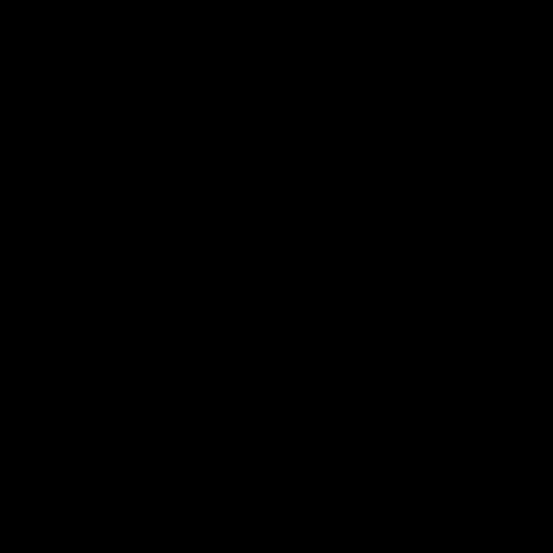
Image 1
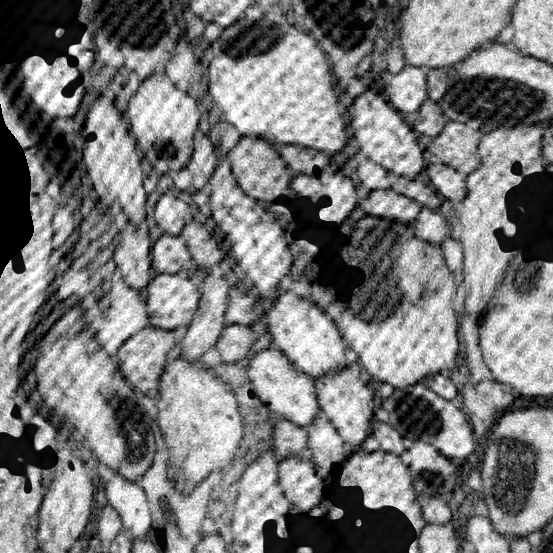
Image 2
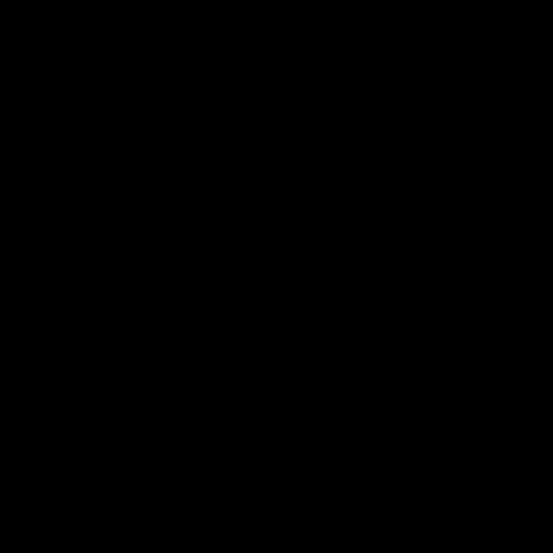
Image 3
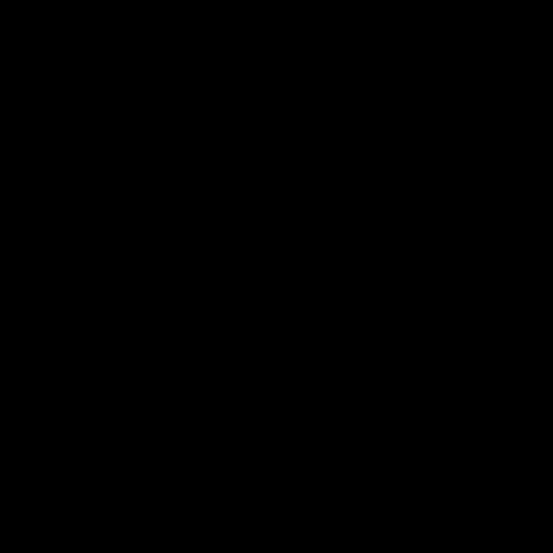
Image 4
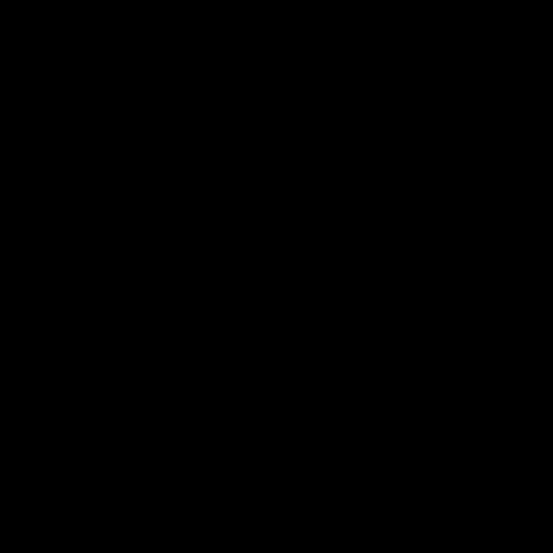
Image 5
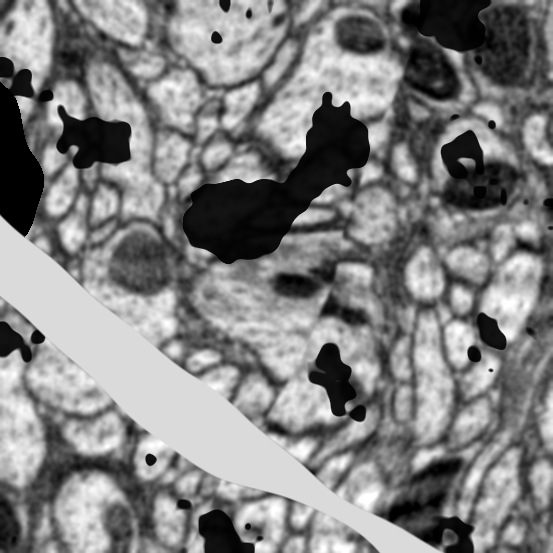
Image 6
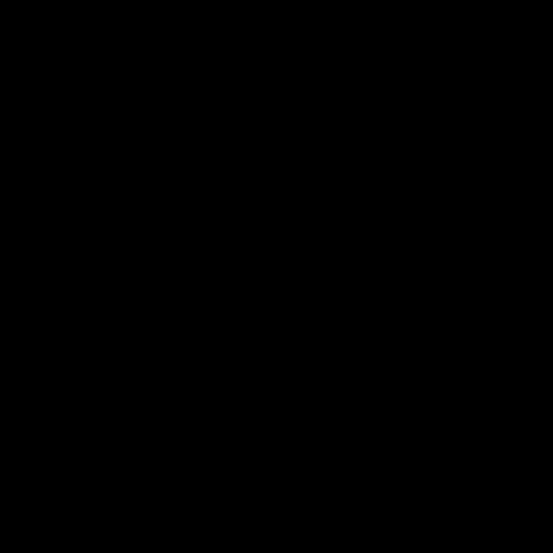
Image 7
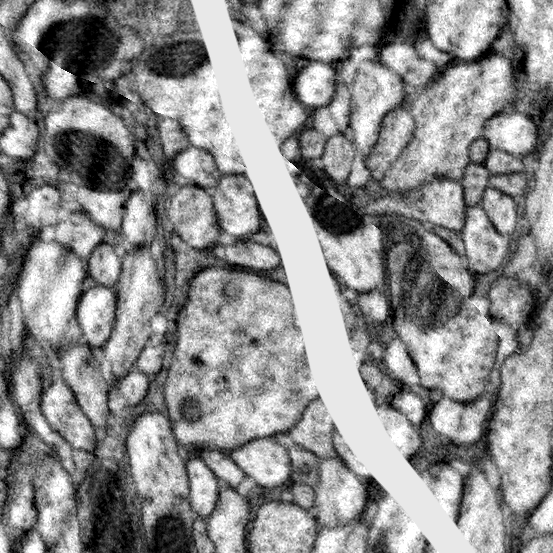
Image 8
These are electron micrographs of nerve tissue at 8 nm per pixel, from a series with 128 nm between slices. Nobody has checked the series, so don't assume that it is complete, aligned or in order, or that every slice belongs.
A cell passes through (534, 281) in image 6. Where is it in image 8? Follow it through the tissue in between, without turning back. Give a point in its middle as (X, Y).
(51, 282)

